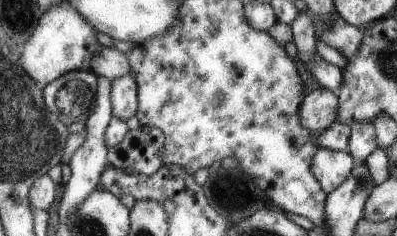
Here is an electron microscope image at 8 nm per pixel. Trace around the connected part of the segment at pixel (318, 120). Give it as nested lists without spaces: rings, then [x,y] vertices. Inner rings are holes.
[[[318,88],[302,99],[298,107],[298,123],[309,132],[328,128],[337,115],[337,95],[335,92]]]

